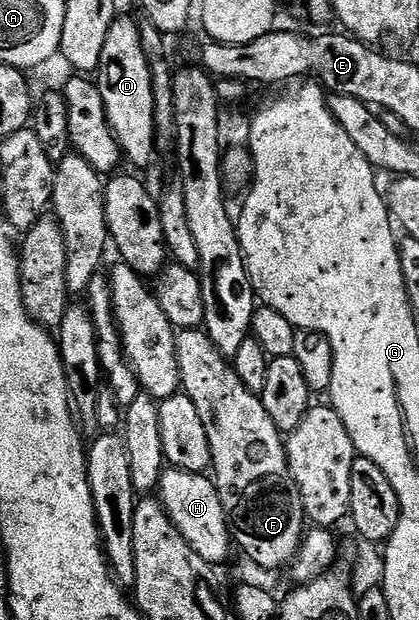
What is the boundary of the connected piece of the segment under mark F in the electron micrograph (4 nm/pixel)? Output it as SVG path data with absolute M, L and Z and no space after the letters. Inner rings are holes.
M179 330L177 336L178 354L182 364L181 390L193 393L199 400L206 399L205 406L212 420L212 475L217 482L222 503L226 506L235 544L256 566L263 567L266 571L274 571L285 563L286 566L293 564L302 548L302 540L308 530L308 520L300 489L290 472L283 432L278 430L272 417L268 417L268 409L264 409L261 394L249 391L234 371L233 362L222 355L220 349L216 349L205 330Z

